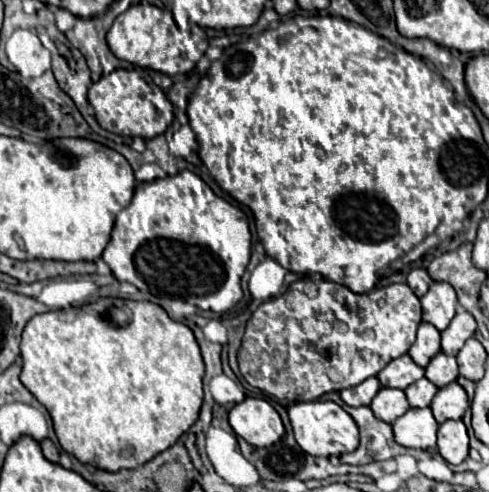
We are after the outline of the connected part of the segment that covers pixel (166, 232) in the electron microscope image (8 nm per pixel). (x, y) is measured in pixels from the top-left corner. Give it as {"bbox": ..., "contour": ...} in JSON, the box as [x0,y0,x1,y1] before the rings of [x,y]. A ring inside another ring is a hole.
{"bbox":[101,171,251,313],"contour":[[[181,171],[173,177],[137,185],[133,201],[115,215],[111,241],[101,257],[119,281],[127,281],[143,293],[169,293],[171,297],[181,297],[195,307],[225,313],[243,297],[241,275],[251,257],[249,217],[243,209],[217,197],[201,177],[191,171]]]}

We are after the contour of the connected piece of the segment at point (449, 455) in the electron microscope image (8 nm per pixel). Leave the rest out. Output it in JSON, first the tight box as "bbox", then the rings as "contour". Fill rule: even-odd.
{"bbox":[437,421,469,465],"contour":[[[447,421],[439,425],[437,449],[441,457],[451,465],[459,465],[467,457],[469,437],[467,437],[467,429],[463,421]]]}

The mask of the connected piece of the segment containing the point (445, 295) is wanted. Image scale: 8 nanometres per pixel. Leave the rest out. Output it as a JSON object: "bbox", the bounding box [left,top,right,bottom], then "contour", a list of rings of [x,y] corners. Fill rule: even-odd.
{"bbox":[421,283,457,331],"contour":[[[431,283],[429,291],[421,297],[423,305],[423,321],[435,325],[439,331],[443,331],[455,311],[457,311],[457,295],[455,289],[449,283]]]}

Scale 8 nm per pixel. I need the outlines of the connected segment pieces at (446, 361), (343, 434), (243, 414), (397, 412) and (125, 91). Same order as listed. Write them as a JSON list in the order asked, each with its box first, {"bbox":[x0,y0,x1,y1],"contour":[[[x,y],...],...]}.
[{"bbox":[425,353,459,387],"contour":[[[437,353],[429,365],[425,367],[425,377],[435,383],[437,387],[445,387],[449,383],[453,383],[459,377],[459,369],[457,369],[457,359],[449,357],[445,353]]]},{"bbox":[289,401,359,455],"contour":[[[309,401],[309,403],[293,403],[289,407],[289,421],[293,427],[295,441],[309,455],[343,455],[351,453],[359,447],[359,429],[353,417],[333,401]]]},{"bbox":[229,397,285,447],"contour":[[[247,397],[229,411],[229,425],[241,429],[241,435],[253,447],[271,447],[285,433],[279,413],[265,401]]]},{"bbox":[369,389,409,423],"contour":[[[381,389],[369,407],[377,419],[385,423],[393,423],[409,409],[409,403],[401,389]]]},{"bbox":[89,69,173,139],"contour":[[[115,69],[109,75],[103,75],[97,83],[89,87],[89,103],[95,109],[95,117],[99,125],[111,133],[127,135],[127,137],[143,137],[153,139],[163,135],[165,129],[173,121],[173,105],[165,97],[165,93],[151,81],[151,77],[141,71],[125,71]]]}]

